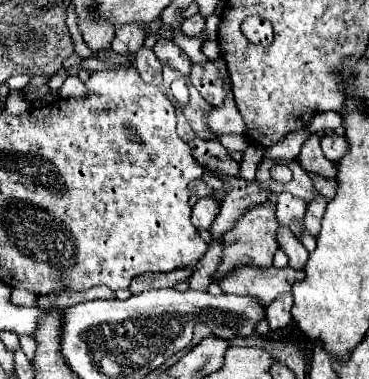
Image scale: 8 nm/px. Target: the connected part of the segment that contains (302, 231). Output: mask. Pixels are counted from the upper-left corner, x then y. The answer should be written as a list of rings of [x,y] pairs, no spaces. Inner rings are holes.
[[[287,191],[279,193],[277,195],[277,219],[279,219],[279,225],[287,227],[291,233],[297,235],[297,239],[305,245],[307,251],[313,251],[315,249],[315,237],[307,231],[305,223],[303,223],[303,217],[305,217],[305,211],[307,211],[307,203]]]

